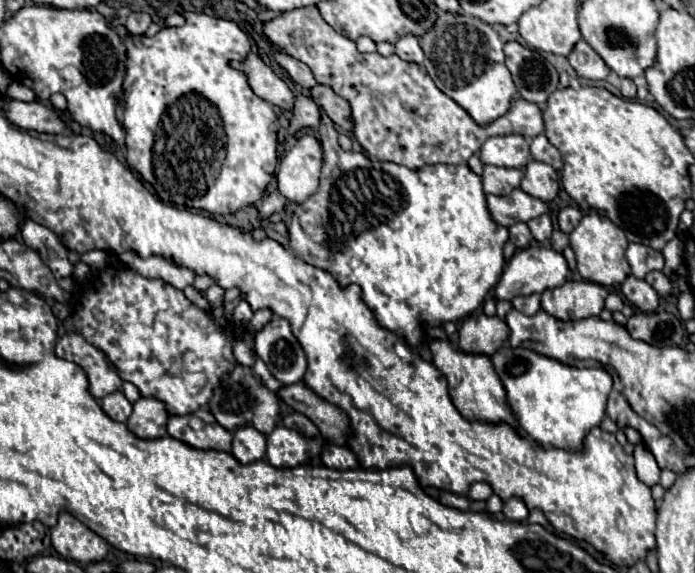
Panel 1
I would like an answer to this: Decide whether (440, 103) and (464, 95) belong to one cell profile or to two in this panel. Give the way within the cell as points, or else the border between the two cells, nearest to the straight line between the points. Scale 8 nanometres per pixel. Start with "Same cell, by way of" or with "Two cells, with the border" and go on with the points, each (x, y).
Two cells, with the border (430, 78), (446, 96), (457, 102), (476, 121)

